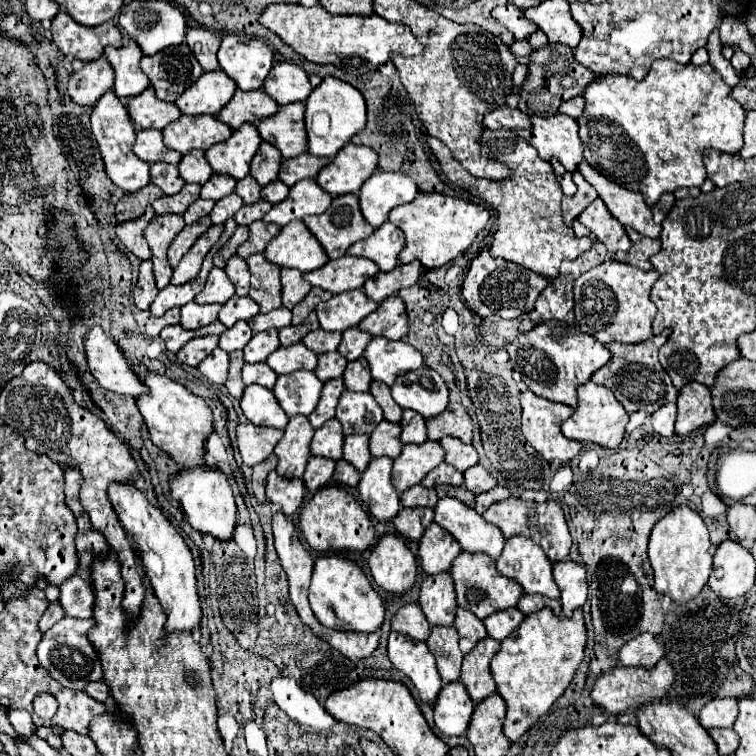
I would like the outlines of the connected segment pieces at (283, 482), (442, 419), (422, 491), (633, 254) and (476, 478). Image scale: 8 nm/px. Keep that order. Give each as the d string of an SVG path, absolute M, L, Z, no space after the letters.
M269 472L265 494L269 502L281 506L281 512L285 516L293 516L303 504L305 484L301 478L283 478L277 472Z
M451 402L439 416L427 420L429 440L441 440L443 436L455 436L465 444L471 444L473 424L461 402Z
M415 484L401 494L401 504L407 508L435 508L437 494L431 488L425 488L421 484Z
M627 228L627 234L629 234L633 246L627 252L615 254L615 260L637 266L641 270L651 270L653 266L651 266L649 258L661 250L661 240L659 238L647 238L643 234L635 232L633 228Z
M475 464L471 466L467 472L465 472L465 488L471 490L473 494L481 494L481 492L487 492L495 486L497 482L493 480L493 476L481 466L481 464Z

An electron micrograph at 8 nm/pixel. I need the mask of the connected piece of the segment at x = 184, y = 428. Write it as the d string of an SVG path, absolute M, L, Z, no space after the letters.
M135 368L135 374L149 388L143 396L137 396L137 408L145 418L151 442L157 448L169 452L169 456L183 468L205 464L205 460L203 460L205 442L213 430L213 416L211 416L211 410L205 404L205 400L191 394L183 384L179 384L163 374L143 370L143 368Z

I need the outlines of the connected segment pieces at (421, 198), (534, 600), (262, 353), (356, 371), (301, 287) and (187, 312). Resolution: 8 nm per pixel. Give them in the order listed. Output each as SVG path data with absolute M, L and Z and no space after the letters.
M419 194L413 202L389 212L389 222L393 222L405 234L405 246L399 254L399 262L407 264L419 260L425 268L445 266L463 254L475 236L485 228L487 220L489 212L483 206L443 194Z
M523 594L519 598L519 604L517 608L523 612L523 614L531 614L531 612L537 612L539 608L545 606L545 598L539 596L539 594Z
M265 330L265 332L257 332L253 336L253 340L247 342L247 346L243 348L243 358L245 362L265 362L267 356L271 352L275 352L279 348L279 338L277 338L277 330Z
M357 358L357 360L349 362L343 372L343 380L345 380L345 388L351 392L369 392L369 384L373 378L369 372L367 360Z
M281 268L281 286L283 286L283 306L293 310L311 290L311 284L303 280L303 274L293 268Z
M185 304L181 306L181 326L187 330L195 330L201 326L207 326L211 322L217 320L221 306L219 304L209 304L209 306L201 306L201 304Z

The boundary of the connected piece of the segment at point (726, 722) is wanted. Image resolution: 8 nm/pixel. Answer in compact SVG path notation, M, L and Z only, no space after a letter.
M715 698L701 708L699 722L703 728L731 728L737 718L737 698Z

